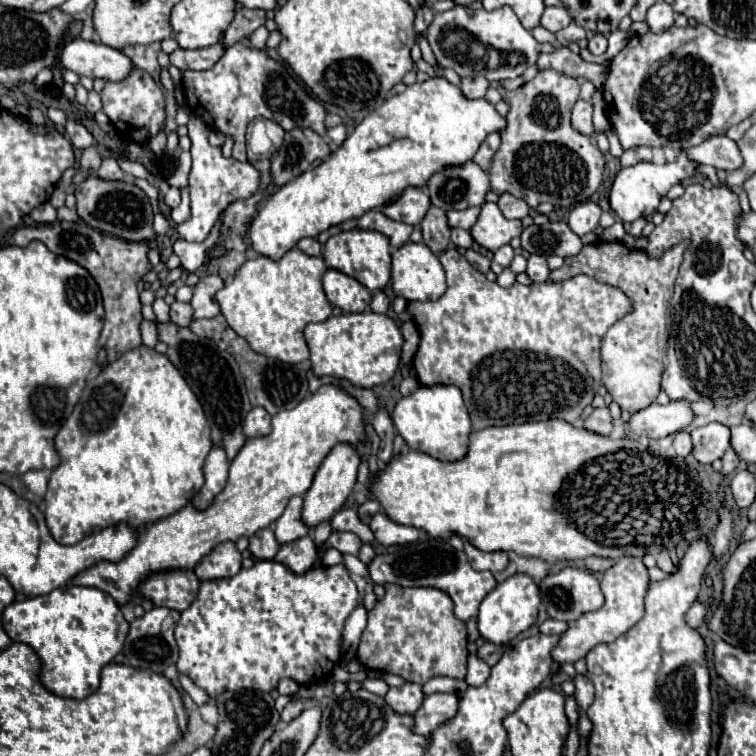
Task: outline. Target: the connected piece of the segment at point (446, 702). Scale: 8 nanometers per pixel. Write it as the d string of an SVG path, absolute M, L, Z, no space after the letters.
M450 693L426 695L420 711L414 715L414 731L418 735L432 735L440 725L450 721L458 713L458 697Z

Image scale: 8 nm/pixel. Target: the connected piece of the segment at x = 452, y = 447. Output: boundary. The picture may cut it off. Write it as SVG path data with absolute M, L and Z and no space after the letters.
M420 385L412 395L402 397L396 403L392 419L398 433L414 451L422 451L440 461L458 461L468 453L468 437L472 433L472 423L462 401L462 393L454 385Z

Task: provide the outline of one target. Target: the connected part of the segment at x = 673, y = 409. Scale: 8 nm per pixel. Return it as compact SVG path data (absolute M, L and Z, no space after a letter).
M670 401L668 405L652 403L650 407L632 415L628 425L640 437L660 439L670 433L686 429L694 419L694 411L688 401Z

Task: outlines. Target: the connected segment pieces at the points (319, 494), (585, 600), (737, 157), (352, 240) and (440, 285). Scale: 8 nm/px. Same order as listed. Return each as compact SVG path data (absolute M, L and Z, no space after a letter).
M340 443L336 445L328 455L326 459L322 461L316 477L314 477L314 483L312 487L308 489L308 493L304 495L304 505L302 505L302 521L306 527L314 529L316 525L324 523L324 521L332 521L334 513L340 511L340 507L346 503L354 483L356 483L356 471L358 471L358 465L360 465L360 457L356 453L356 449L352 445L346 445L346 443Z
M566 567L556 575L546 575L540 581L540 593L548 615L566 623L604 605L596 575L574 567Z
M716 135L706 139L704 143L686 149L688 157L696 163L702 165L712 165L714 169L724 169L724 171L734 171L742 165L742 155L738 145L728 139L726 135Z
M352 229L340 231L338 235L330 237L324 245L324 261L328 267L342 271L356 281L360 281L370 291L384 289L390 281L390 241L386 235L368 229Z
M404 243L392 253L392 287L406 301L436 301L446 291L438 257L424 243Z

